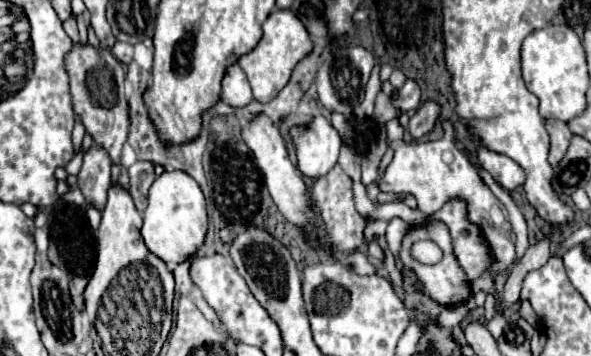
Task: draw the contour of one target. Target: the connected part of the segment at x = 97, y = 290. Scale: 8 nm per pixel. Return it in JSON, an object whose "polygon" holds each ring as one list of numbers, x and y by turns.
{"polygon":[[112,183,112,187,108,189,106,207,102,211,102,223,100,223,100,227,98,227,95,234,97,240,97,263,96,269,94,269,94,273,92,273,90,281,88,281,88,287,84,291,86,313,96,315,96,305,100,305,100,297,104,295,104,289,108,289,108,285,112,283,112,277,116,277,116,273,120,273,120,269,124,269,124,265,132,265,132,261,144,261,144,265,152,265,152,269,156,269,156,273,160,273,160,283,164,285,164,337,166,337,172,326,174,275,172,275,172,271,168,271,164,261,160,261,160,257,156,257,144,245,144,239,140,237,140,227,142,227,142,215,134,207,134,201,132,201,130,193,120,183]]}

